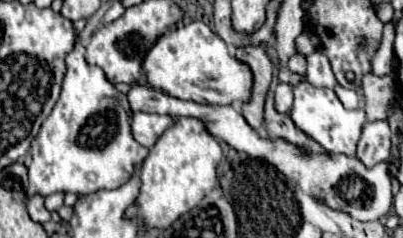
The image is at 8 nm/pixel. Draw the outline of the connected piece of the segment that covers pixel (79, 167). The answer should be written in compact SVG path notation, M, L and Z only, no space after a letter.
M81 44L75 46L75 50L67 56L67 74L63 80L61 96L49 114L49 118L43 122L39 136L35 142L31 142L31 156L33 162L29 166L29 188L27 188L27 200L31 200L35 194L49 196L55 192L75 192L75 194L91 194L97 190L113 190L119 188L123 182L127 182L133 174L133 168L141 164L147 158L147 148L139 146L131 138L131 108L125 94L119 94L115 86L105 78L103 70L97 66L89 66L83 58L85 48Z

